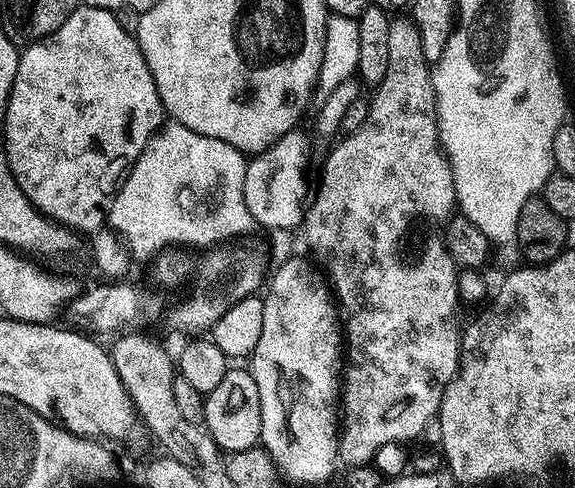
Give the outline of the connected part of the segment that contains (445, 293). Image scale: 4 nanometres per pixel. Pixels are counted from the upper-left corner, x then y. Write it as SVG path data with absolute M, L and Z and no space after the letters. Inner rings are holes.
M391 19L390 25L388 26L388 71L384 73L384 82L380 82L376 85L373 92L374 97L369 97L368 100L370 105L370 117L366 119L364 126L360 126L355 132L345 133L345 135L341 137L343 140L327 154L326 173L323 174L322 181L318 184L318 193L316 193L316 191L313 193L312 199L309 201L308 207L305 209L304 219L304 229L306 228L306 244L312 251L314 251L315 257L313 256L313 259L324 269L325 275L328 277L329 283L332 285L333 291L336 293L337 303L340 305L341 311L344 313L344 356L348 363L344 368L344 387L340 392L340 435L338 437L338 458L343 465L346 463L346 466L349 466L350 468L360 468L369 465L371 461L373 461L376 450L380 450L380 446L402 444L403 442L407 442L406 440L418 440L419 437L421 437L423 430L428 428L428 420L438 414L438 407L440 406L442 395L448 386L448 382L458 372L458 353L460 351L460 328L457 328L457 326L454 325L454 311L457 310L458 304L460 305L460 293L458 290L460 276L456 271L454 259L452 259L452 257L446 252L446 242L444 239L444 222L449 220L456 212L454 175L450 169L450 164L446 161L446 153L442 151L438 143L438 111L436 110L436 94L434 93L432 64L431 61L424 58L424 50L420 46L420 30L416 30L413 19Z

